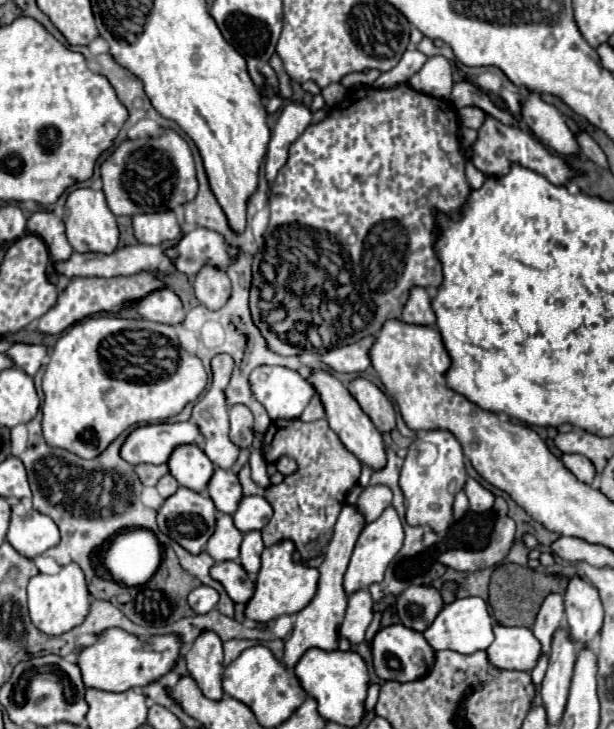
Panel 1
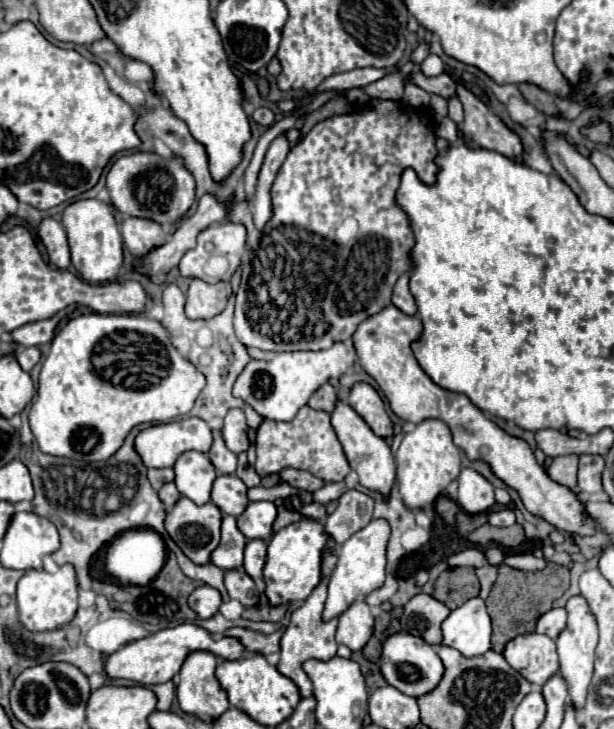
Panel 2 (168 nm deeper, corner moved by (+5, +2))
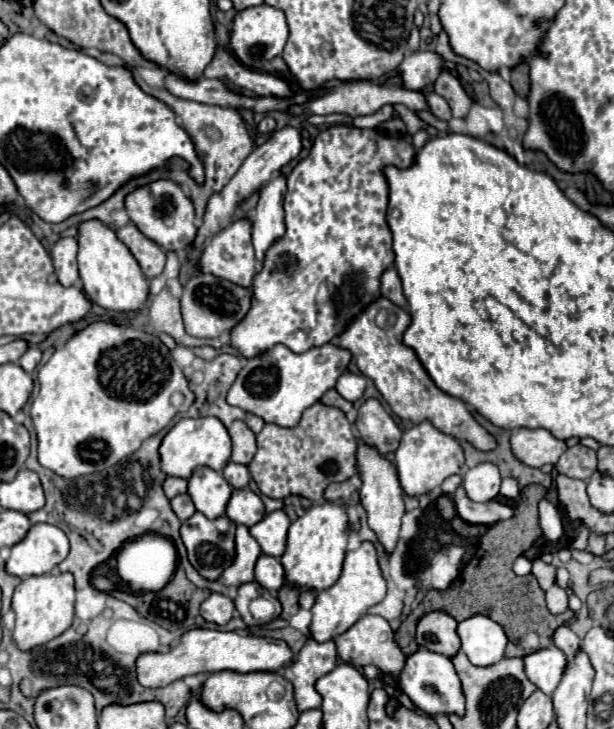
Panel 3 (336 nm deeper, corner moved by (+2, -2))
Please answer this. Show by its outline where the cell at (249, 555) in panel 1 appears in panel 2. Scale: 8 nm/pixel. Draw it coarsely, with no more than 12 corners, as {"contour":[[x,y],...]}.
{"contour":[[248,540],[244,548],[244,570],[262,578],[266,542]]}

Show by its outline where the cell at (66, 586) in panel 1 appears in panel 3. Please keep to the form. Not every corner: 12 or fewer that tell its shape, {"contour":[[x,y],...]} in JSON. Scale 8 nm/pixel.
{"contour":[[73,574],[25,578],[13,594],[19,650],[73,622]]}

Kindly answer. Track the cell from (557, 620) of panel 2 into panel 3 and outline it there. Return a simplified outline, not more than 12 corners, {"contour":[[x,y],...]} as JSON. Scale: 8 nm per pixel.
{"contour":[[567,626],[559,628],[553,644],[569,658],[575,656],[581,640]]}

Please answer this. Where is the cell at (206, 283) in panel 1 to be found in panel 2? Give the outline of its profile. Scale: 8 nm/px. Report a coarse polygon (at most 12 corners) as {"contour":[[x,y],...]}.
{"contour":[[194,278],[186,292],[186,316],[212,318],[224,310],[230,282]]}

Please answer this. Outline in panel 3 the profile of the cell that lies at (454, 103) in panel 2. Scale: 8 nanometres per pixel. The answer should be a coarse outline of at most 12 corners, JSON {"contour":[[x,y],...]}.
{"contour":[[423,92],[429,112],[439,120],[449,120],[447,102],[435,92]]}

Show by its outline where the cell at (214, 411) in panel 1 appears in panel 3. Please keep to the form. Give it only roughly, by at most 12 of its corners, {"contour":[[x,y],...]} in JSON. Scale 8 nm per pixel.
{"contour":[[229,462],[223,468],[233,488],[247,488],[251,474],[243,464]]}

